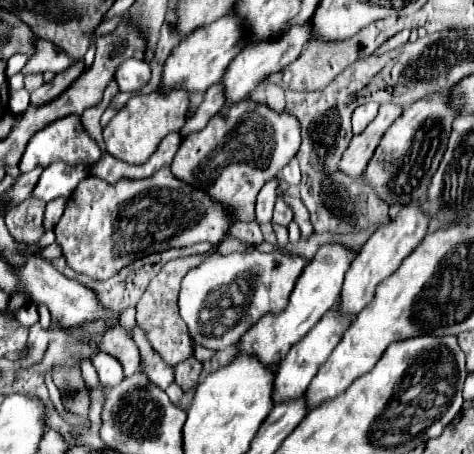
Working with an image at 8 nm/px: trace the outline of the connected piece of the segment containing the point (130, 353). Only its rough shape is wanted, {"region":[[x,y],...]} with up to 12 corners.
{"region":[[136,309],[124,311],[100,349],[122,363],[124,375],[138,371],[140,351],[130,333]]}

